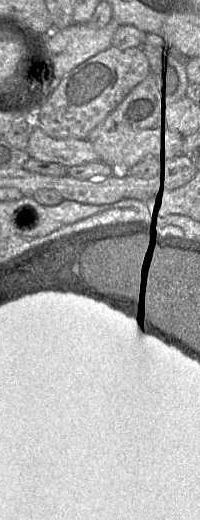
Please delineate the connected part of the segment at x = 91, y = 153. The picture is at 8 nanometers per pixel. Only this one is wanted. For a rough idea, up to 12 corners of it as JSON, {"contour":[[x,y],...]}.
{"contour":[[154,71],[86,139],[36,126],[30,157],[68,167],[101,159],[114,176],[177,153]]}

